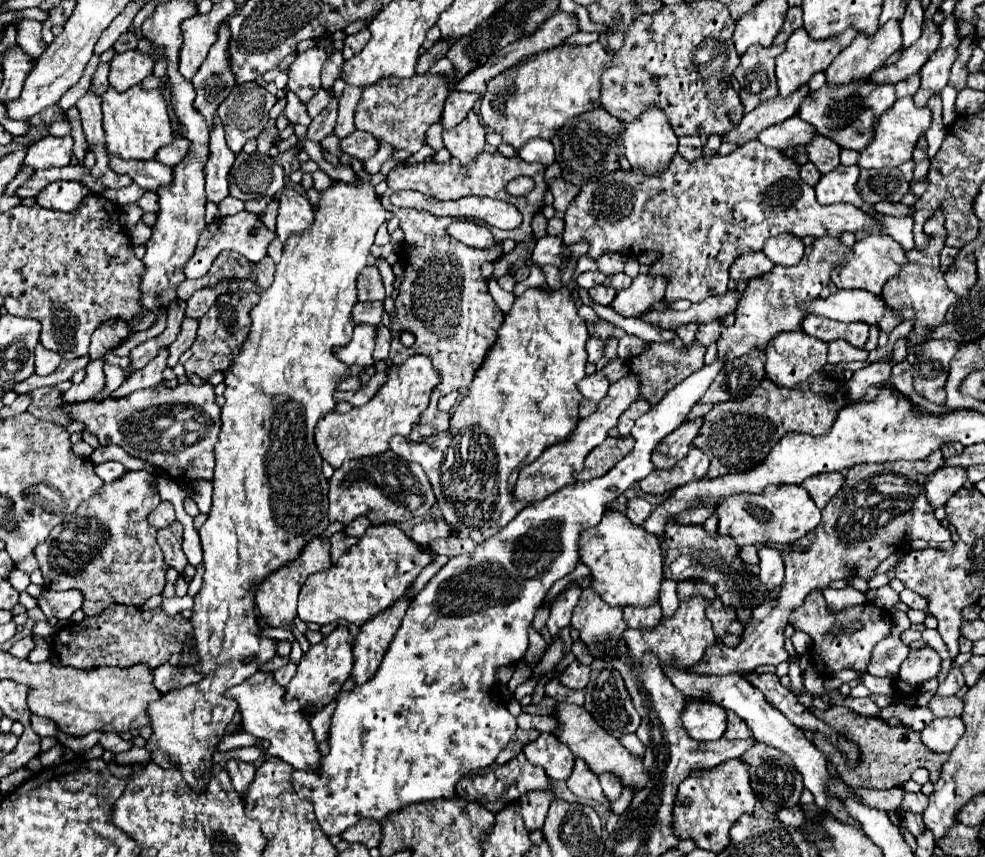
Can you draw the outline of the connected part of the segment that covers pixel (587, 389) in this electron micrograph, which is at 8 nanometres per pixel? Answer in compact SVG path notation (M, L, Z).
M596 370L590 376L584 376L578 384L580 394L588 400L594 400L594 402L600 402L608 394L608 388L610 388L610 382L606 380L602 370Z

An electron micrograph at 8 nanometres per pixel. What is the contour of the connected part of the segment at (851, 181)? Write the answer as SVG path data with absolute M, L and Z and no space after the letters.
M838 166L828 174L820 176L820 182L814 186L816 198L820 204L834 204L834 202L852 202L856 208L876 214L870 206L860 200L860 194L856 192L856 180L858 180L858 166Z

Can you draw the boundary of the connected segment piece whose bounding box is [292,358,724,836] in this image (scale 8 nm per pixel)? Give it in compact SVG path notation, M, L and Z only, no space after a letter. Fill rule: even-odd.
M716 358L712 364L692 372L686 380L668 390L650 412L640 416L630 432L636 440L634 450L608 474L588 482L574 482L560 492L530 504L506 528L500 528L496 536L478 544L474 552L450 558L418 596L412 598L374 678L336 696L328 734L330 752L328 756L322 756L320 768L316 772L292 772L294 792L300 800L310 800L314 804L316 820L326 836L342 834L360 818L382 820L386 814L396 812L406 804L452 798L456 782L462 776L490 766L496 760L516 732L516 718L504 708L500 693L495 691L496 670L517 663L526 654L529 647L527 629L532 624L536 604L542 604L552 584L570 574L578 564L580 530L596 526L610 502L654 470L650 460L652 450L686 420L688 412L700 402L722 366L724 360Z

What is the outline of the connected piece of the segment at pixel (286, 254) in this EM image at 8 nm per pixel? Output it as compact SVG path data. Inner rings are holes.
M356 176L356 180L352 184L346 184L346 182L332 182L332 186L328 186L326 190L320 192L320 204L314 206L314 224L308 232L302 232L302 234L296 234L292 238L288 238L284 242L284 250L282 250L282 260L276 264L276 274L274 274L274 282L270 284L270 288L266 288L262 292L262 298L260 302L252 308L250 312L250 318L252 318L252 324L250 324L250 332L248 332L248 338L246 342L242 344L236 360L232 360L232 366L228 370L224 370L224 384L226 384L226 390L224 390L224 406L220 410L220 416L222 416L222 426L220 426L220 434L218 434L218 442L214 446L214 454L216 454L216 468L214 468L214 476L212 476L212 484L214 484L214 494L212 494L212 508L208 512L208 520L204 522L204 526L200 528L200 540L202 540L202 550L204 550L204 584L200 588L200 592L194 596L194 618L192 618L192 626L194 626L194 632L192 636L188 636L188 640L192 642L192 648L186 648L184 652L186 654L198 654L200 656L200 662L194 664L196 670L204 672L204 680L200 684L194 684L194 686L186 686L182 690L174 690L174 692L168 692L164 694L160 700L152 702L148 706L148 716L152 720L152 732L154 736L150 738L148 742L148 750L154 750L154 748L162 748L166 752L170 752L172 760L176 762L176 768L184 772L184 780L190 784L190 788L196 788L196 792L202 792L202 786L206 784L206 780L202 776L208 776L210 770L212 770L212 754L216 750L216 744L220 742L220 738L224 736L226 732L226 726L232 722L234 718L234 712L238 710L238 704L236 700L230 700L224 696L224 692L240 682L244 682L246 678L250 678L254 672L258 672L260 664L272 660L276 656L276 640L272 638L260 638L258 632L258 614L254 610L254 594L256 594L256 586L268 576L272 574L274 570L278 570L280 566L288 564L290 560L298 558L298 554L302 552L304 544L310 542L314 536L322 534L326 530L326 526L330 524L328 522L328 480L324 478L322 474L322 456L320 452L316 450L316 444L314 444L314 426L316 422L334 412L334 406L336 406L336 400L334 400L334 390L338 388L338 384L346 378L346 372L348 372L348 366L342 364L340 360L334 358L332 354L332 348L334 346L344 346L348 344L348 340L352 338L352 330L354 330L354 324L352 324L352 306L358 302L356 300L356 278L360 274L360 270L366 266L366 258L370 254L370 246L374 244L374 236L376 236L376 230L380 224L384 224L386 220L386 210L382 208L380 204L380 196L376 194L374 186L364 182L360 176ZM254 656L252 662L244 662L244 658L250 658Z

